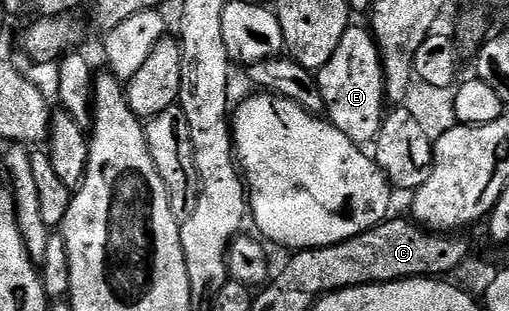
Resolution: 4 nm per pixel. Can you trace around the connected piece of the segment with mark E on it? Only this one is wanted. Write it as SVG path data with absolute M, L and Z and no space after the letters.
M350 25L343 33L343 41L335 48L331 61L316 72L316 80L325 102L324 114L351 141L358 145L372 144L381 132L381 120L387 114L385 97L385 71L381 68L381 53L372 30L365 31L357 25Z

